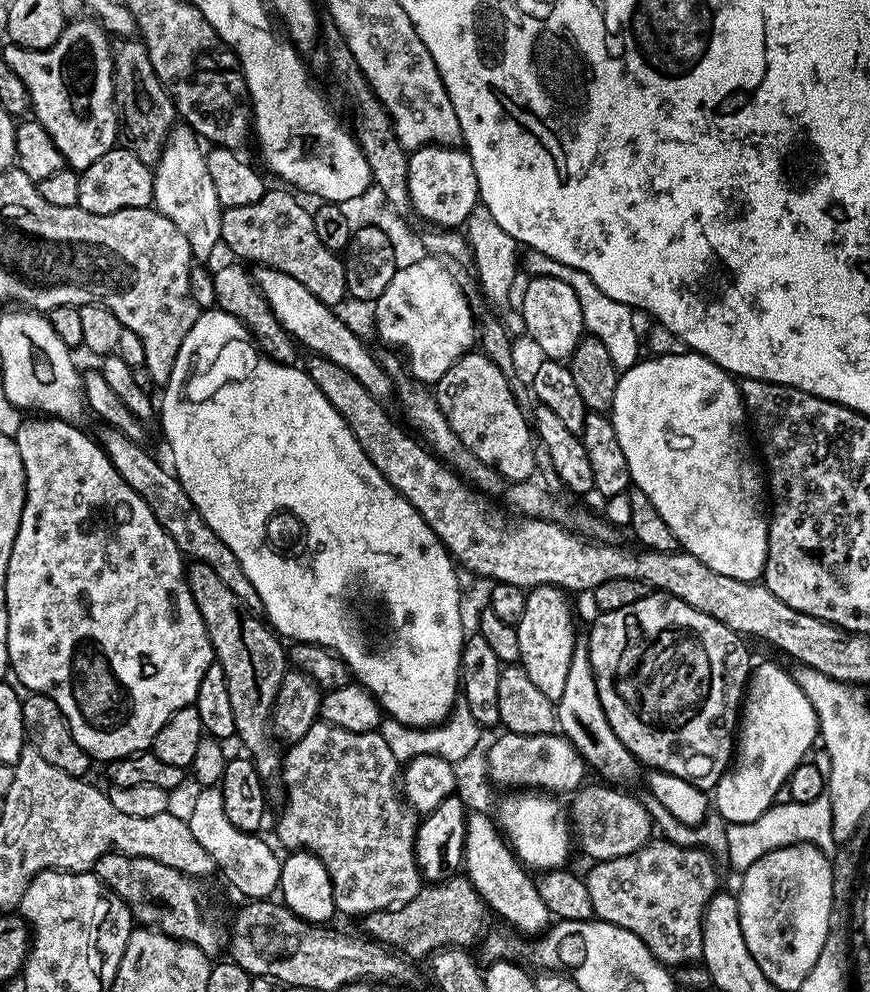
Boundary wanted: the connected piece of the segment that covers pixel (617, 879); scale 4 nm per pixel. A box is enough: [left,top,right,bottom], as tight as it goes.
[586,838,718,964]

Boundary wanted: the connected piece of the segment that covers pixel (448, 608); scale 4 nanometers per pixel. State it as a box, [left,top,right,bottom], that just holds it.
[158,307,466,728]

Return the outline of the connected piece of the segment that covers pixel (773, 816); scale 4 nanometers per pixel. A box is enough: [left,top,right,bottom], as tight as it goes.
[726,792,835,872]

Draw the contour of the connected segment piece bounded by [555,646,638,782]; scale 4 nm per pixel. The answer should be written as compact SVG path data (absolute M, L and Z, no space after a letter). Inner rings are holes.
M578 646L574 650L570 670L566 673L566 687L562 698L555 701L555 709L559 731L576 747L578 754L582 754L585 765L600 775L597 777L608 782L635 778L638 761L626 746L622 746L618 734L614 734L614 726L610 726L606 718L606 710L602 710L602 698L598 698L598 682L590 666L587 647Z

